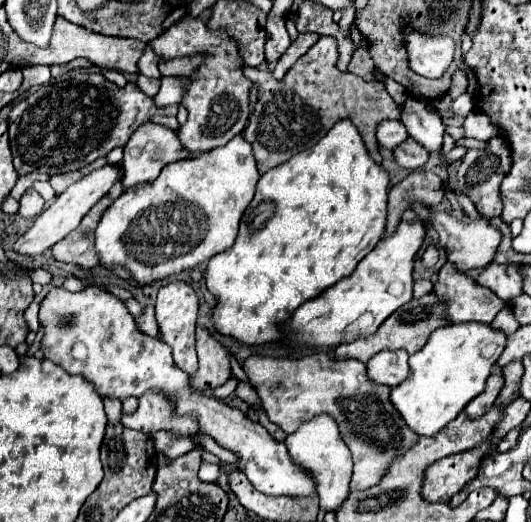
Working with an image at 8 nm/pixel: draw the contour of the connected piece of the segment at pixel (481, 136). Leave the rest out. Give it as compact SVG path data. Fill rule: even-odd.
M472 110L468 116L466 116L466 122L464 122L464 134L468 138L478 138L478 140L490 140L498 134L500 130L496 128L496 124L492 122L492 118L488 114L480 114L476 110Z

